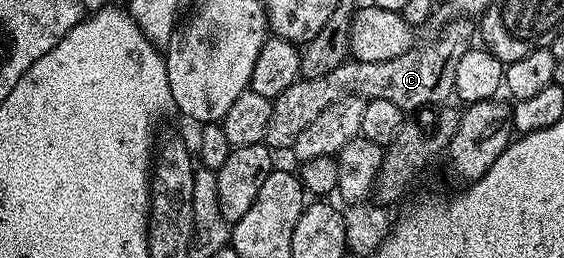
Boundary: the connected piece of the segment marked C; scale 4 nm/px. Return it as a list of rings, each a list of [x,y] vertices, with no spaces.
[[[459,17],[445,24],[443,31],[446,32],[439,39],[434,39],[431,43],[424,44],[423,47],[415,45],[400,57],[389,59],[383,63],[347,61],[340,65],[340,69],[332,69],[332,73],[328,73],[326,79],[304,79],[300,77],[292,85],[288,85],[288,89],[284,89],[284,93],[276,96],[270,104],[270,120],[264,140],[266,146],[271,149],[279,149],[278,147],[293,148],[296,137],[300,137],[300,133],[304,133],[304,129],[308,129],[308,125],[312,125],[312,121],[316,121],[316,117],[320,117],[320,113],[324,109],[328,109],[328,105],[347,93],[357,93],[366,99],[390,99],[392,105],[396,105],[403,113],[410,113],[417,107],[426,107],[429,103],[439,102],[438,104],[441,104],[446,101],[441,101],[441,99],[451,98],[454,95],[456,65],[460,62],[460,57],[464,57],[464,53],[468,53],[470,48],[475,46],[476,23],[473,18]]]

